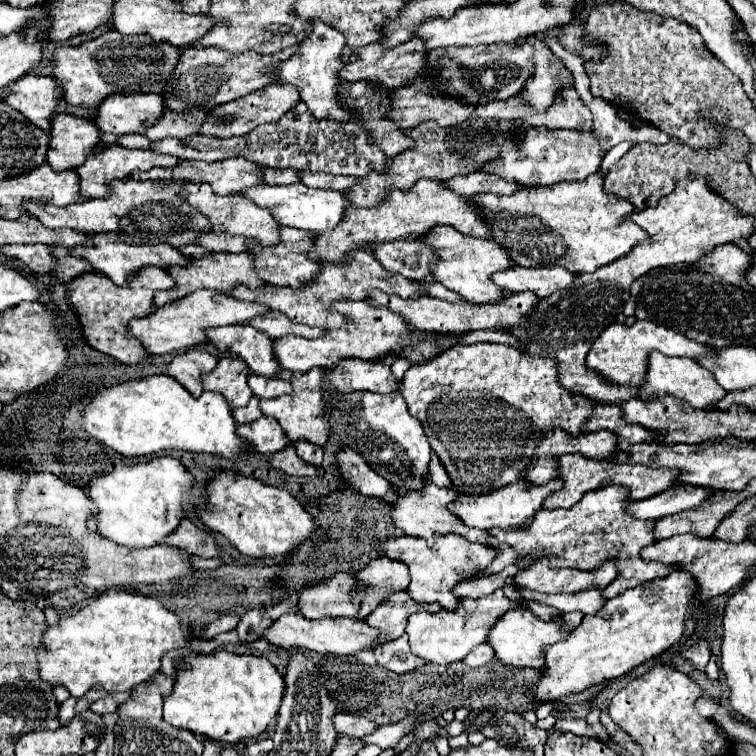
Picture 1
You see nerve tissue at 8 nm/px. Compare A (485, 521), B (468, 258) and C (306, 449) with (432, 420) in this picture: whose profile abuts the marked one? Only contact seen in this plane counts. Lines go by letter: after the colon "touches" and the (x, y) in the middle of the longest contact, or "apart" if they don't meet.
A: touches (490, 491)
B: apart
C: apart

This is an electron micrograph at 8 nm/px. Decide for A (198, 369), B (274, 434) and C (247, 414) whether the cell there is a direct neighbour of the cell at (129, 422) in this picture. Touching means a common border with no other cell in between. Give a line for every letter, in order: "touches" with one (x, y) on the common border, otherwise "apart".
A: touches (183, 386)
B: touches (241, 438)
C: touches (233, 418)

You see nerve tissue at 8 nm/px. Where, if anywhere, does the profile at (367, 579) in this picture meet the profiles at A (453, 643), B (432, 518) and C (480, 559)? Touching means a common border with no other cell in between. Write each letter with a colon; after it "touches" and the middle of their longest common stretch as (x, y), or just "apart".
A: apart
B: apart
C: touches (403, 563)

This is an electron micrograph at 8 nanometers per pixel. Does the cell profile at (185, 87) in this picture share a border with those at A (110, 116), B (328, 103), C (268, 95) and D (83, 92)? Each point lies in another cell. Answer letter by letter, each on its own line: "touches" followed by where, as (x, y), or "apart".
A: touches (163, 102)
B: touches (276, 63)
C: touches (240, 97)
D: touches (171, 74)

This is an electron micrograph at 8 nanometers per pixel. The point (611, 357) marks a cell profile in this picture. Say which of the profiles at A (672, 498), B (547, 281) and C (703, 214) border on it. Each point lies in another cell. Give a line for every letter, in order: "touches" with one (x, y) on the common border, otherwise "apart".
A: apart
B: apart
C: touches (598, 373)

